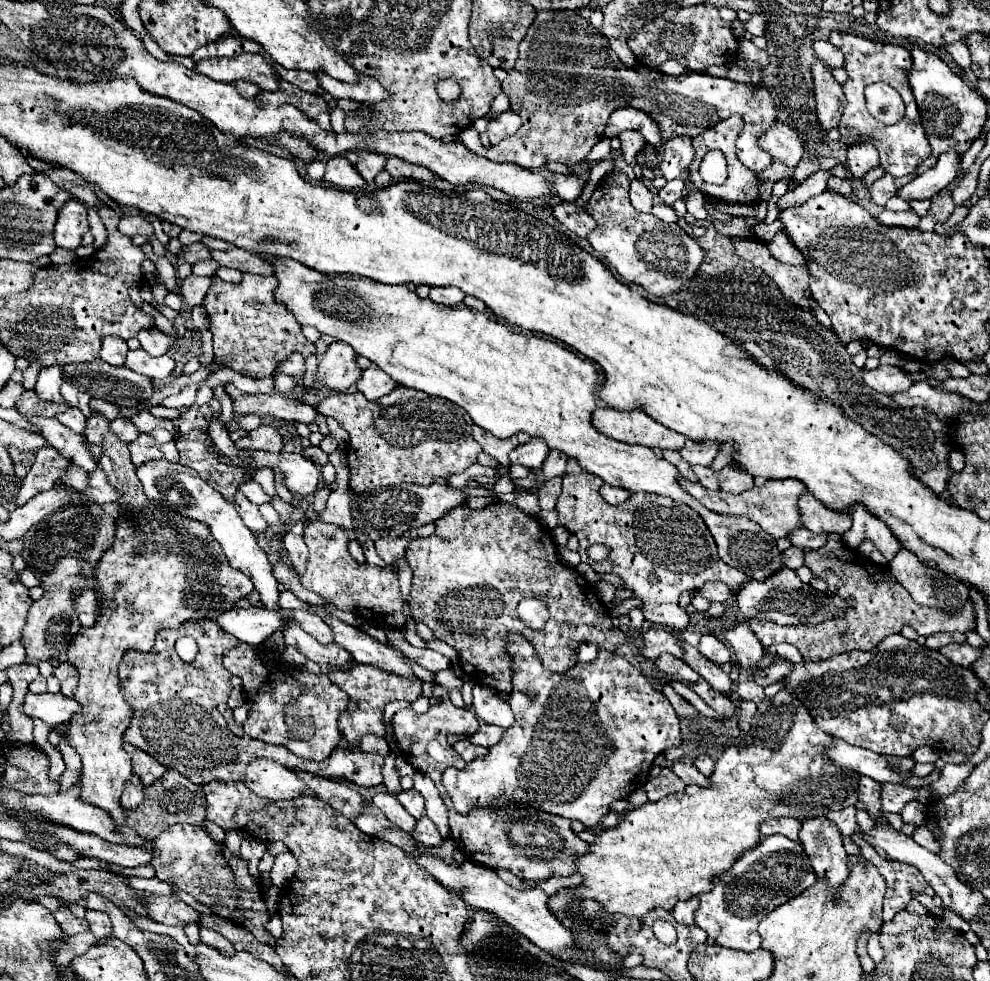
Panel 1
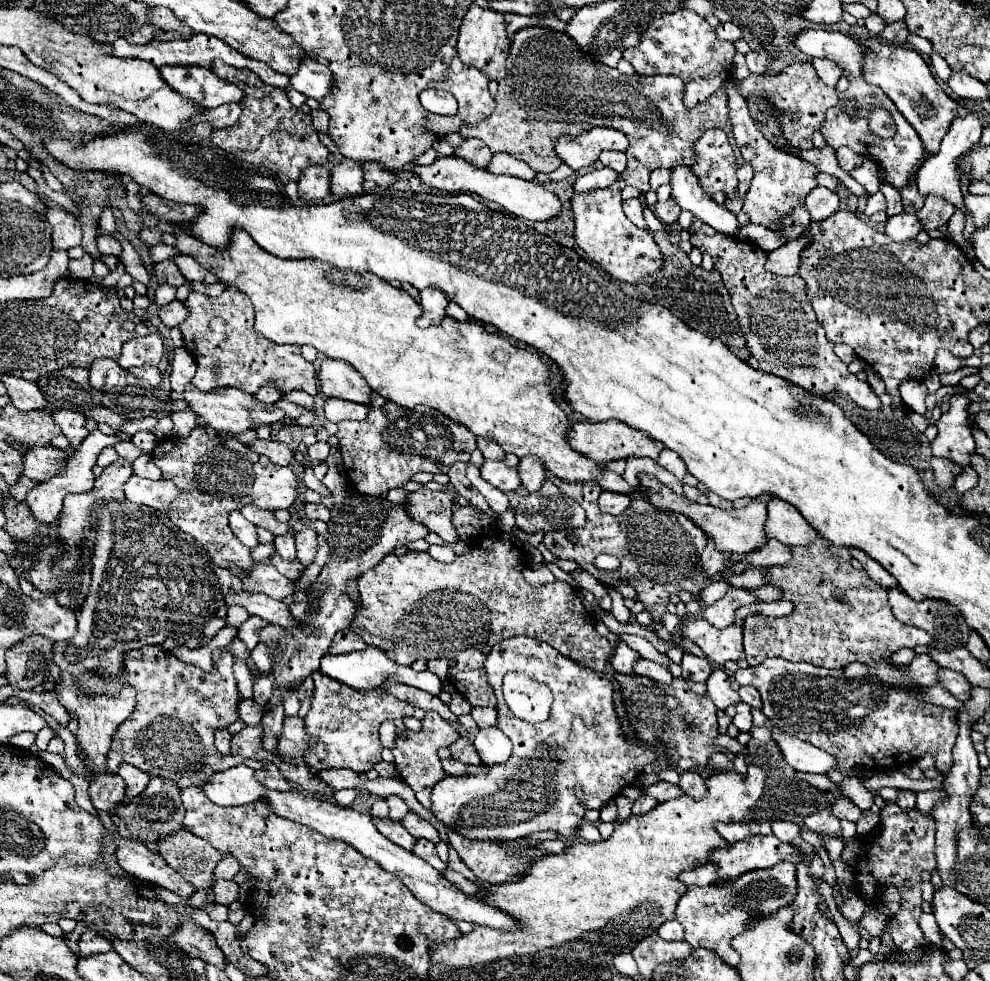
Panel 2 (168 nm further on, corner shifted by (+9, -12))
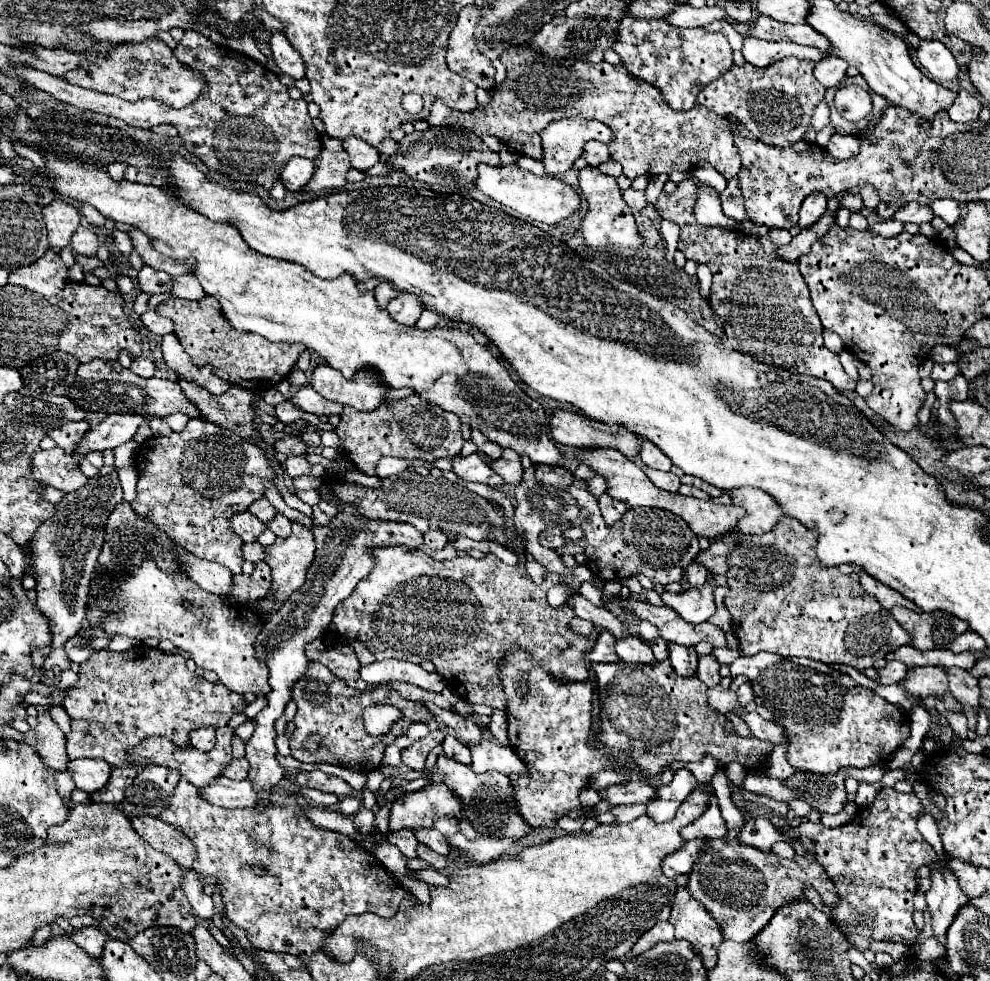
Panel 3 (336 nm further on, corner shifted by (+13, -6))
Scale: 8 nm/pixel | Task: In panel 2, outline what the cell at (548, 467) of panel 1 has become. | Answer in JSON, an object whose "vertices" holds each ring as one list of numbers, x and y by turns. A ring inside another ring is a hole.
{"vertices":[[523,457,519,463,519,475,521,475,523,487,529,493,535,493,547,479,547,469,543,467,543,461,539,461,537,457]]}

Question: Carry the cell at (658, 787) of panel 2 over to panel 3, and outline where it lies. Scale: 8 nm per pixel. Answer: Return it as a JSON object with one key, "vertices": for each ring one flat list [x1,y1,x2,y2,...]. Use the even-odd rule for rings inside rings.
{"vertices":[[625,781,619,785,611,785,607,789,601,789,599,795,611,805,649,803,651,795,655,795,655,787,651,787,647,781]]}

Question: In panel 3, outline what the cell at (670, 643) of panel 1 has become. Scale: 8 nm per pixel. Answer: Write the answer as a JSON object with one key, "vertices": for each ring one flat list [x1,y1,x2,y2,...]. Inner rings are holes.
{"vertices":[[601,631,593,649,587,653,587,659,591,663,617,663,617,655,615,655,615,637,609,631]]}

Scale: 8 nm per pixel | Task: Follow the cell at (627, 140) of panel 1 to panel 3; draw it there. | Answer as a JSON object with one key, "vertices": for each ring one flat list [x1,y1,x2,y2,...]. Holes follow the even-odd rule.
{"vertices":[[589,141,589,143,583,145,583,159,587,161,587,165,597,167,599,163,603,163,603,161,609,159,609,149,607,149,605,143]]}

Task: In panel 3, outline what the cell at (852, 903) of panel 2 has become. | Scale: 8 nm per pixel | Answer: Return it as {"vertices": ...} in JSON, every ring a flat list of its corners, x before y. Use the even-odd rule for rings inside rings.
{"vertices":[[723,769,713,775,711,785,715,787,715,795,727,823,727,835,719,839,707,839,707,849,699,853,699,859,691,867,687,891,693,899,703,903,707,913,719,923,723,939,737,943,753,939,753,935,757,935,771,921,779,907,805,899,803,885,813,887,821,895,825,905,833,907,837,903,833,883,817,861,809,861,803,855,795,855,793,859,781,859,773,853,763,853,755,847,743,845,739,841,739,831,745,825,745,815,729,799,731,789]]}

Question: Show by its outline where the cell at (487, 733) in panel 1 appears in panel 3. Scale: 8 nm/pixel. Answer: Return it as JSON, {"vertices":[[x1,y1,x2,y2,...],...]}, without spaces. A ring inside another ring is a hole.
{"vertices":[[447,735,445,741,441,743,441,747,443,747,443,755,445,755,445,757,455,759,455,761,459,761,459,763,463,763,463,765,471,765,471,753,469,753,469,747,465,747,463,743,459,743,457,737]]}

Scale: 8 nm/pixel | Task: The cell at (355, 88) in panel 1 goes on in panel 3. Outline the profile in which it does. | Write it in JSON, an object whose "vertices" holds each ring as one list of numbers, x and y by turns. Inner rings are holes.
{"vertices":[[279,31,271,33,269,47,271,47,271,55,273,55,275,63,281,67,283,73,291,75,293,79,305,77,305,63,301,59,301,55,291,47,291,43,287,41,287,37,283,33,279,33]]}

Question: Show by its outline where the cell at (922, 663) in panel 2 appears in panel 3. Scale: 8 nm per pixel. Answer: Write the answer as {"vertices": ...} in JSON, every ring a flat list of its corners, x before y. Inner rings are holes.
{"vertices":[[889,661,883,669,879,669,879,679,875,679,875,683,879,685,893,685,893,683,899,683,905,675,907,667,901,663,901,661]]}

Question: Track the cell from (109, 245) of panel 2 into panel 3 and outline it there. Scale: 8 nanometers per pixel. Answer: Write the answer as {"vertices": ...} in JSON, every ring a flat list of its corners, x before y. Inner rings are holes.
{"vertices":[[79,227,75,231,75,235,71,237,71,245,69,245,77,255,95,255,97,253,97,247,99,247,99,237,85,229,85,227]]}

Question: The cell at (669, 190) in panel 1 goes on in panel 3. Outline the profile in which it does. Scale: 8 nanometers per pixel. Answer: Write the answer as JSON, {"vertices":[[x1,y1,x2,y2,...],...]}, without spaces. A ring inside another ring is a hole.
{"vertices":[[683,181,677,185,675,195,661,193,657,199,657,213,681,227,681,243,685,245,677,245,679,251,683,251,689,261,705,263,711,269,713,287,709,303,723,323,729,345,765,365,821,377,831,381,837,391,853,391,855,381,843,371,839,355,823,345,823,325,815,315,807,283,797,263,779,259,777,245,769,237,753,237,697,223,693,215,695,201,697,187,693,181]]}

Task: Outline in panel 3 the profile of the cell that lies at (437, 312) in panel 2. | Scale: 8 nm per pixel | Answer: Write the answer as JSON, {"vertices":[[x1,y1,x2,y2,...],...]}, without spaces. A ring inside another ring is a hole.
{"vertices":[[399,293,387,305,387,313,391,315,391,319,395,319,401,325,415,325,421,311,423,311,423,305,419,305,419,301,407,293]]}

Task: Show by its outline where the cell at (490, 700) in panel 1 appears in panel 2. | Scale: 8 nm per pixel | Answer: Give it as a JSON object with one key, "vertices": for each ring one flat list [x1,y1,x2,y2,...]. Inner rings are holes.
{"vertices":[[487,727,479,729,473,741,483,765,499,765,507,761,511,755,511,741,497,729,497,727]]}

